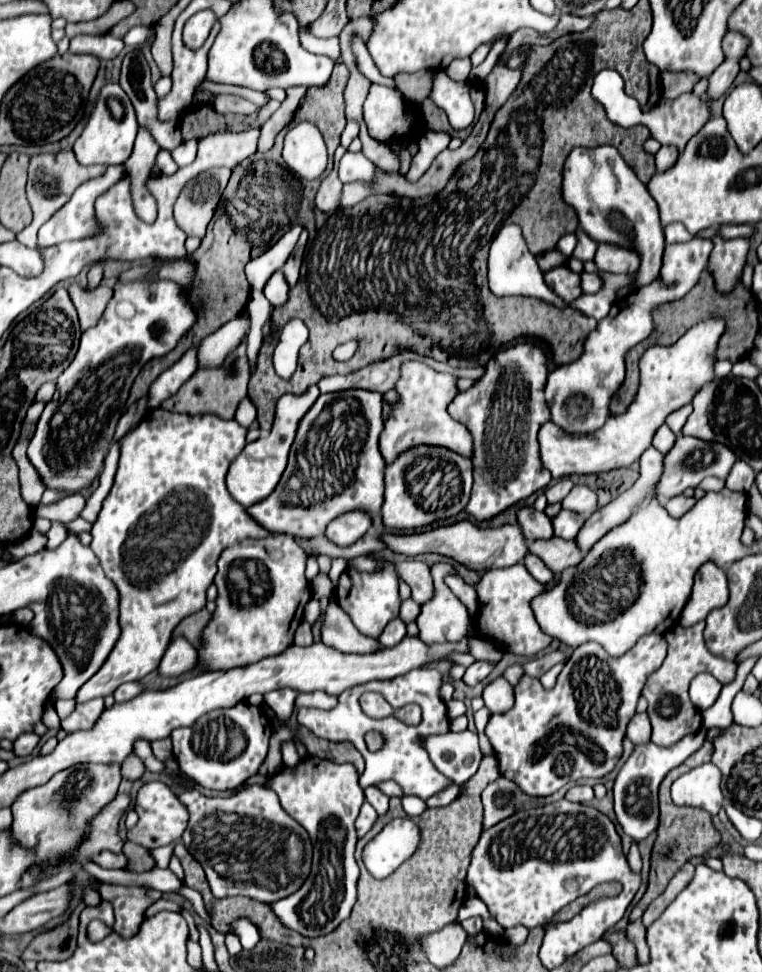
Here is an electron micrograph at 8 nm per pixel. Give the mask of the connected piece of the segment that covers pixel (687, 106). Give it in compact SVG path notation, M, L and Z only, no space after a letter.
M686 93L674 101L660 101L656 107L642 113L642 125L646 125L652 137L662 145L676 145L678 151L682 151L686 141L710 119L708 105L708 101Z

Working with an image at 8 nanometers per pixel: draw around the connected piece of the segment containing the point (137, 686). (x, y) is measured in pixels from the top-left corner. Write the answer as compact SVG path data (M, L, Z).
M124 683L124 685L120 685L120 687L114 691L114 699L116 699L116 703L124 703L124 701L134 699L134 697L140 695L142 691L146 691L146 685L144 685L144 683Z

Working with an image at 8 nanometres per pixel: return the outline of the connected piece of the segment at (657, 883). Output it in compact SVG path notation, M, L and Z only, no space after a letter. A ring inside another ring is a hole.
M704 741L704 745L686 759L686 763L682 763L680 767L676 767L674 771L670 771L666 775L666 779L662 781L662 787L660 787L660 823L658 823L658 829L656 829L656 841L654 841L654 847L652 847L652 859L650 859L650 879L648 879L648 889L644 893L644 897L634 905L632 913L630 913L630 921L636 921L642 917L642 913L646 911L646 907L658 897L664 893L668 881L674 877L674 873L686 863L690 861L692 857L700 857L700 855L706 855L710 849L714 849L718 843L720 843L720 833L714 829L712 825L712 817L710 813L702 811L702 809L696 809L696 807L678 807L672 803L670 799L670 785L676 777L680 777L682 773L710 761L712 757L712 741Z

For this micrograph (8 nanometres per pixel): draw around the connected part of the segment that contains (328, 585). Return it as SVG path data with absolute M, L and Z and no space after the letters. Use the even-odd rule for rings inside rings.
M318 573L312 581L312 595L314 599L322 599L322 597L332 597L332 581L326 573Z

